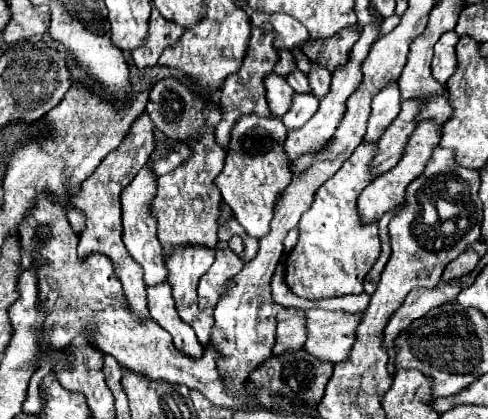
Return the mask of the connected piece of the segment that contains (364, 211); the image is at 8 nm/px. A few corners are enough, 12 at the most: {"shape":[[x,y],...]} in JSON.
{"shape":[[420,122],[402,160],[358,198],[364,222],[404,202],[408,184],[424,172],[440,126]]}

